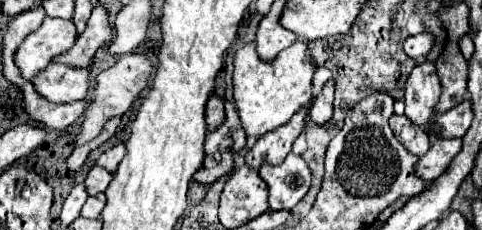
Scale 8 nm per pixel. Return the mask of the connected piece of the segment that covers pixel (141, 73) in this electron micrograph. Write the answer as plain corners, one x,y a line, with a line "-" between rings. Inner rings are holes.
128,53
128,55
122,55
122,57
118,57
118,61
110,69
102,71
96,77
98,87
94,91
94,101
86,109
86,119
82,123
82,131
80,131
78,139
76,139
76,143
78,145
88,143
90,139
94,139
102,131
102,127
104,127
104,123
108,119
112,119
116,115
124,115
132,107
136,97
148,87
152,71
154,71
154,67
152,67
152,61
150,61
150,57
146,53

